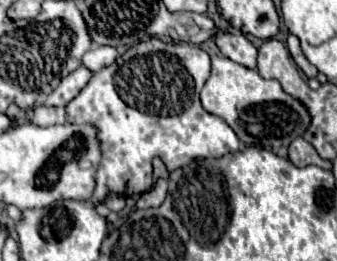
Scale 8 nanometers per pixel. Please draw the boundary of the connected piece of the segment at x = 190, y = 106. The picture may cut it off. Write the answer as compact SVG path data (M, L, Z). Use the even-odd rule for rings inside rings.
M150 38L148 42L140 42L128 48L122 56L116 58L112 66L106 66L98 74L92 74L88 86L84 86L84 90L80 90L80 94L66 106L66 122L88 122L96 126L96 140L100 142L102 160L96 172L96 186L92 198L88 198L88 204L98 206L110 194L138 196L148 192L154 186L154 158L160 158L172 172L200 158L222 158L224 154L240 152L240 138L234 134L234 130L222 118L208 114L200 104L198 94L208 74L210 58L202 48L194 44L164 44L158 38Z

